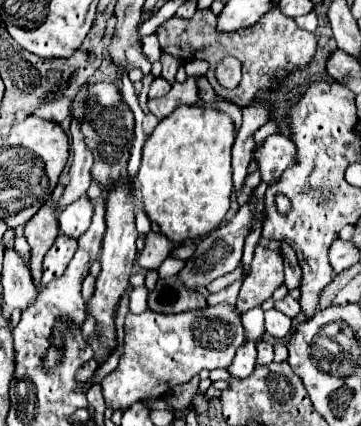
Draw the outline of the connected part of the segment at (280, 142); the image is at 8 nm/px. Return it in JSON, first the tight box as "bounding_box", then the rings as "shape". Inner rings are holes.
{"bounding_box":[254,134,296,184],"shape":[[[272,134],[260,146],[254,148],[254,158],[260,166],[262,180],[266,184],[272,184],[294,162],[296,148],[288,136]]]}

